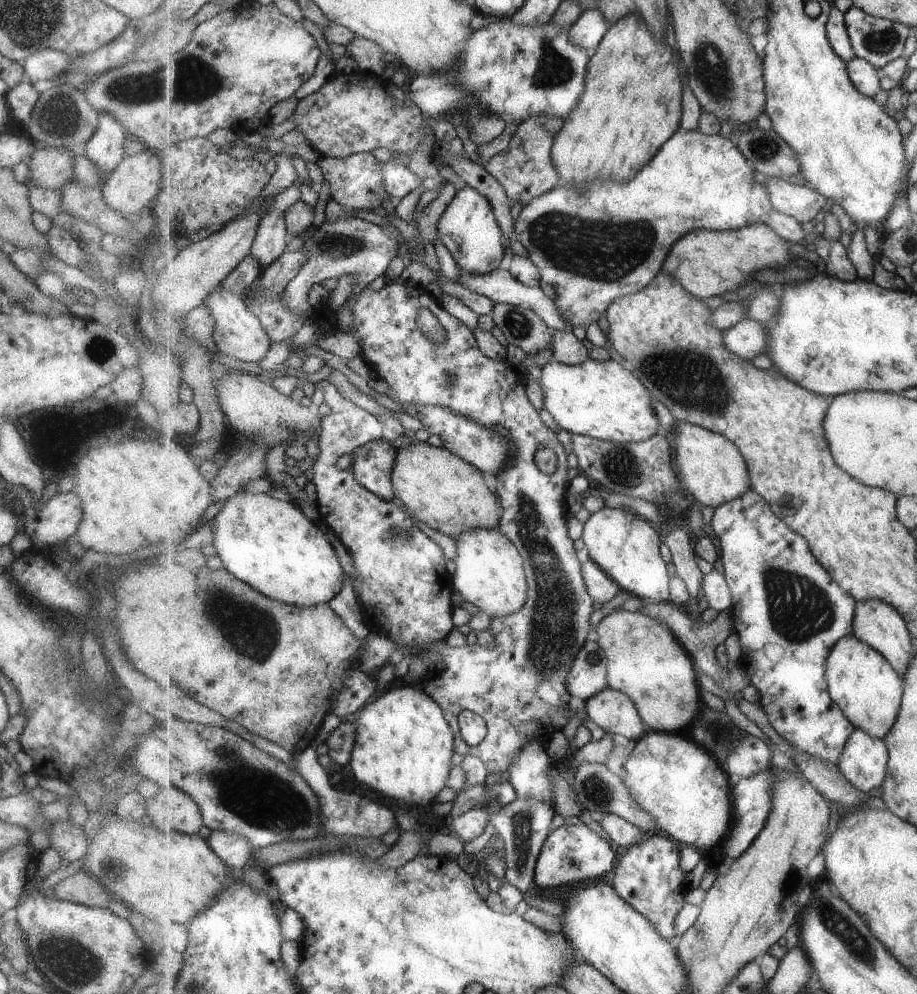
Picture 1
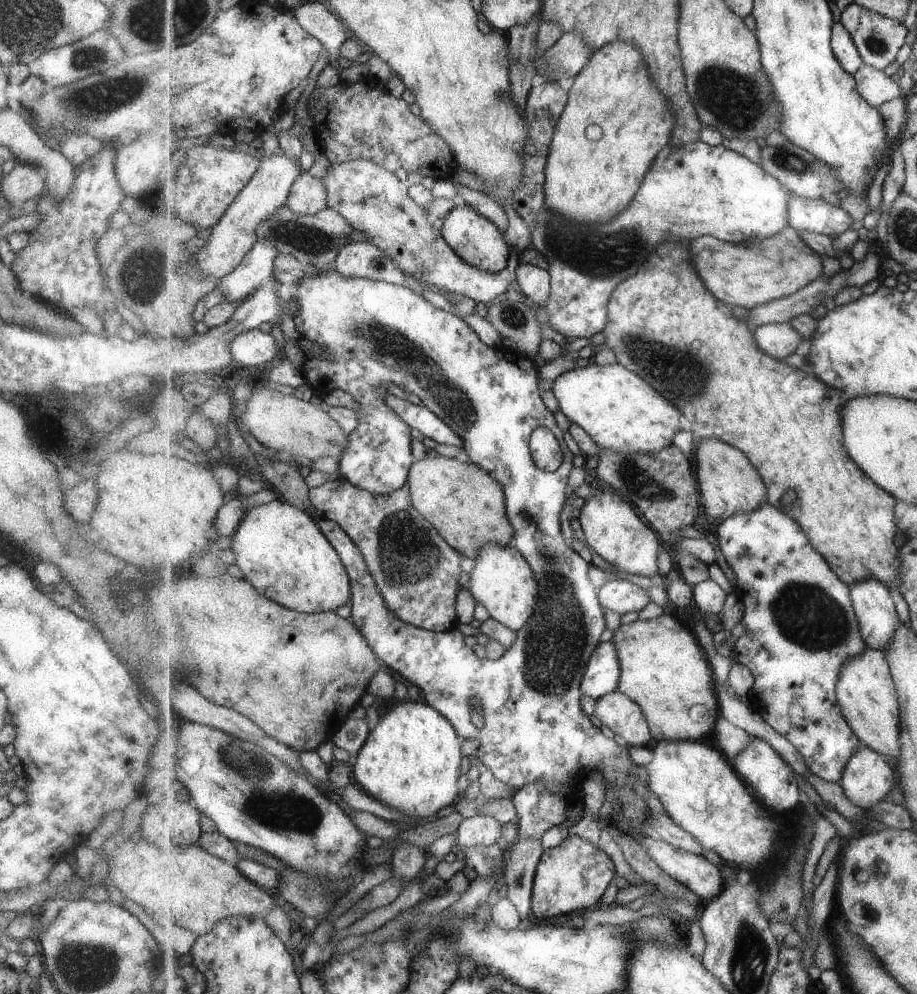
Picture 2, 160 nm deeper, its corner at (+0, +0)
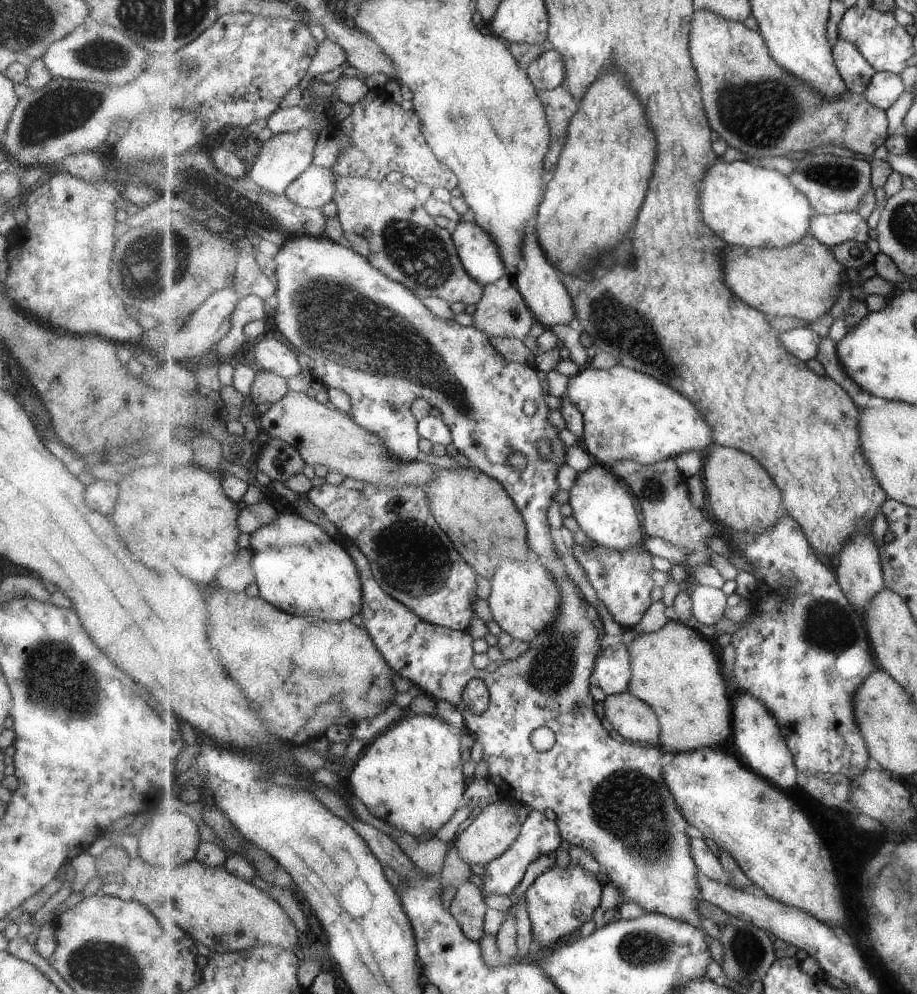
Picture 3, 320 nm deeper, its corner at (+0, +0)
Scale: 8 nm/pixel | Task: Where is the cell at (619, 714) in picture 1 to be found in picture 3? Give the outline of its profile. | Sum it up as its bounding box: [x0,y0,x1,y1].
[603,692,660,746]

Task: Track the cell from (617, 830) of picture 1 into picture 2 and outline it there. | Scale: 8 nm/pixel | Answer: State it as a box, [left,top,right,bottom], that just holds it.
[637,837,725,904]

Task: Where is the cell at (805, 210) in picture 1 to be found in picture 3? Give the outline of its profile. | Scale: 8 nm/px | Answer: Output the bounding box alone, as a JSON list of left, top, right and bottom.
[811,212,869,247]

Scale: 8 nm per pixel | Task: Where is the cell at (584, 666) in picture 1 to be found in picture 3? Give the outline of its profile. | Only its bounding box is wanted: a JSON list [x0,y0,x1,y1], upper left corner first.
[591,643,632,696]

